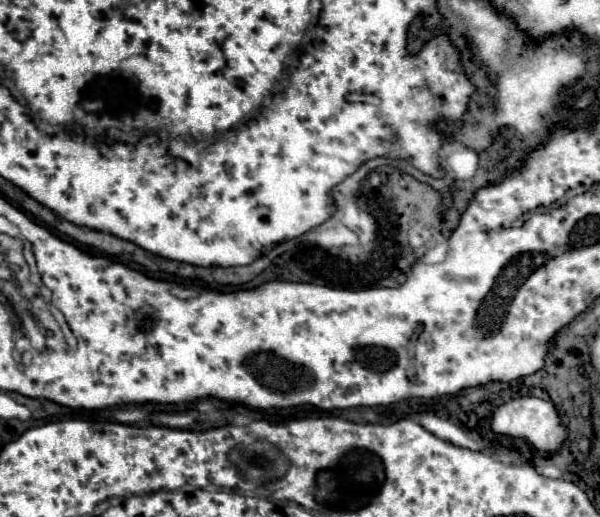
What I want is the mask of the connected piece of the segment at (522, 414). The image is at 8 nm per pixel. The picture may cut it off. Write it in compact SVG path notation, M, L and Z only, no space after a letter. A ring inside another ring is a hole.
M521 397L521 399L513 399L509 403L503 403L495 411L493 421L491 421L491 427L493 427L495 433L501 433L501 435L523 437L533 447L543 449L543 451L555 451L565 441L565 429L559 423L559 415L557 415L553 403L551 401L537 399L537 397Z

